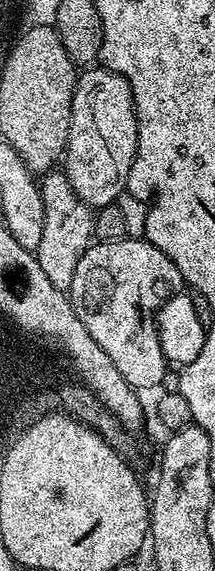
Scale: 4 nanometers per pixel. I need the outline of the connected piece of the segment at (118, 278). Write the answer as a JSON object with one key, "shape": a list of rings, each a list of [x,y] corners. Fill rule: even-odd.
{"shape":[[[127,236],[119,242],[95,241],[80,256],[80,264],[76,264],[76,276],[72,276],[68,291],[76,316],[92,332],[92,340],[108,352],[112,364],[120,368],[120,376],[139,392],[161,386],[168,363],[160,348],[155,319],[146,318],[138,306],[157,307],[160,299],[167,299],[182,285],[182,274],[174,261],[160,252],[160,248],[150,250],[150,242],[142,238]]]}

